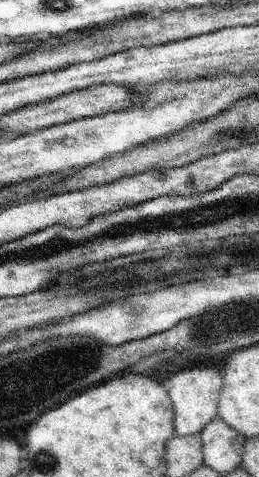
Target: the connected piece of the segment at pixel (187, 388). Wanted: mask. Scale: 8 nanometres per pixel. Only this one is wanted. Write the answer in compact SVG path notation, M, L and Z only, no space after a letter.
M194 366L174 372L174 376L167 381L168 394L174 406L174 434L175 436L189 436L201 433L210 421L217 417L220 392L223 385L223 373L214 366Z

